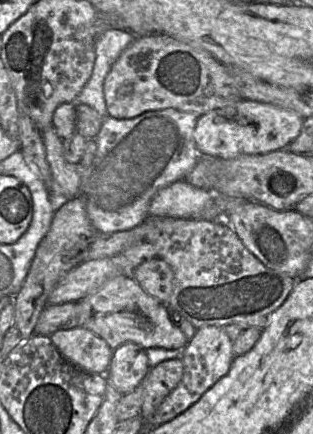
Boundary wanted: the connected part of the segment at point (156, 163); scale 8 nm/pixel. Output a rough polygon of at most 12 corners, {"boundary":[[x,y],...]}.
{"boundary":[[200,116],[104,118],[78,194],[98,232],[149,216],[199,159]]}

